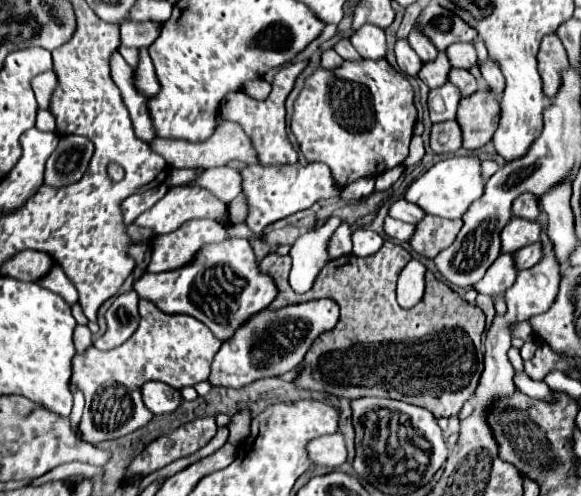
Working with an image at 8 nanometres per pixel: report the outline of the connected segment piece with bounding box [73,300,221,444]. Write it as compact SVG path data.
M139 300L139 316L139 328L125 344L107 351L91 346L73 358L73 380L87 398L85 438L87 434L93 436L93 444L127 436L151 420L151 412L141 400L141 386L145 382L157 380L177 390L195 386L209 378L211 360L221 348L221 340L191 316L165 316L145 300Z

